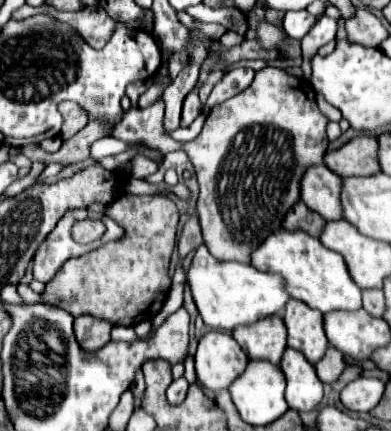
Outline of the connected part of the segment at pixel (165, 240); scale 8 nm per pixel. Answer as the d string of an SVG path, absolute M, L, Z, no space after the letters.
M122 194L116 202L108 204L104 212L126 230L126 240L106 242L92 252L70 258L60 268L60 274L46 284L44 298L54 304L72 298L72 308L66 310L74 318L90 314L112 324L134 326L160 312L170 288L168 262L176 244L178 208L164 196Z

